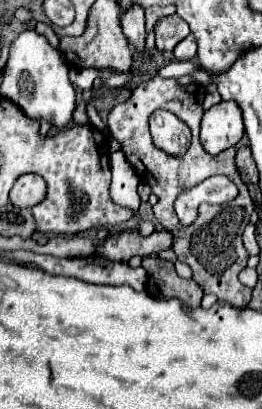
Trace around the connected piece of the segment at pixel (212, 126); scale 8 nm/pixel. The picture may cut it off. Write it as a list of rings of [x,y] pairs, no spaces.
[[[220,102],[204,112],[200,126],[200,142],[206,152],[220,154],[234,146],[244,134],[242,114],[236,102]]]

